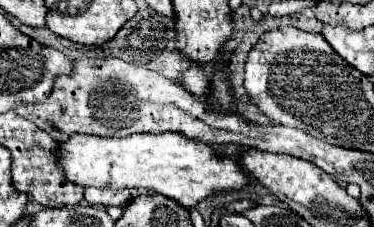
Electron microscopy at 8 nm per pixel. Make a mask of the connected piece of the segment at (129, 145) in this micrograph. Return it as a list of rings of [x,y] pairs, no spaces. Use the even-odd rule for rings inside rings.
[[[178,132],[132,134],[126,138],[72,136],[60,144],[56,154],[70,182],[112,190],[152,190],[180,202],[188,210],[216,192],[242,190],[250,180],[232,158],[216,158],[208,144],[190,140]]]

